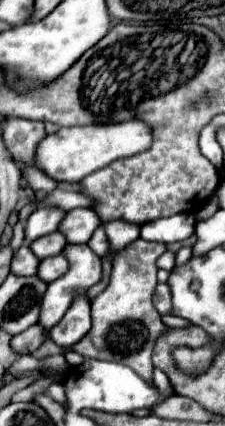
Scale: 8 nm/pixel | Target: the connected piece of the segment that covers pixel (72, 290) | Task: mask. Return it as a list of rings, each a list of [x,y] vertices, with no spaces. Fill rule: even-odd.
[[[66,245],[66,247],[64,247],[64,257],[68,259],[68,265],[70,265],[68,271],[66,271],[60,279],[48,283],[48,289],[46,289],[44,297],[42,297],[42,307],[40,307],[38,325],[44,327],[46,339],[48,339],[50,329],[64,317],[64,313],[66,313],[66,309],[70,307],[72,299],[74,299],[76,295],[86,293],[86,291],[88,291],[94,283],[98,283],[100,277],[102,277],[102,263],[100,263],[100,257],[98,257],[88,245]]]

